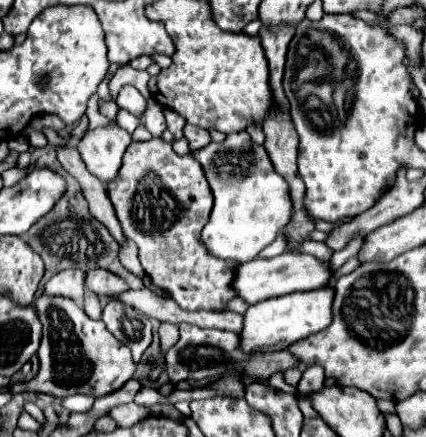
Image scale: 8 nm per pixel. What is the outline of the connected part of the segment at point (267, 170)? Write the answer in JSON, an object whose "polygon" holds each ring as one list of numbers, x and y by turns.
{"polygon":[[231,133,223,143,209,143,203,149,191,151,193,157,201,163,203,173,207,177,207,183,211,187,211,193,215,197,215,205,209,217,209,223,203,229,203,243,207,245,209,253,221,259,235,259,239,263,253,261,267,245,271,245,277,237,277,233,283,231,283,225,291,221,291,197,287,189,287,181,275,173,271,159,267,157,267,151,263,145,257,145,251,141,249,133]]}

